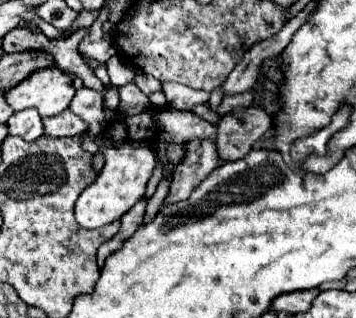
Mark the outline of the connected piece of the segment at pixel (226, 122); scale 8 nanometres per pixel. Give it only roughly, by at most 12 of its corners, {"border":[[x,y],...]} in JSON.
{"border":[[263,108],[235,110],[217,124],[219,160],[241,160],[271,128]]}

